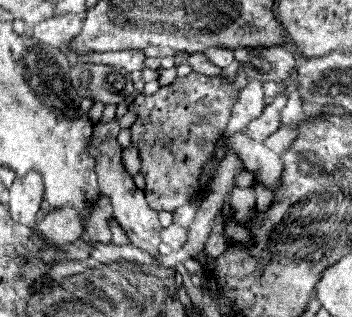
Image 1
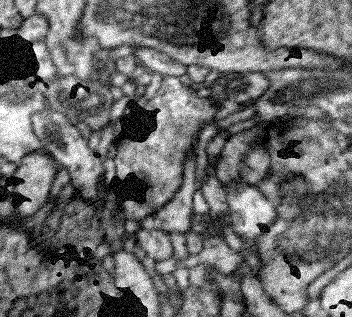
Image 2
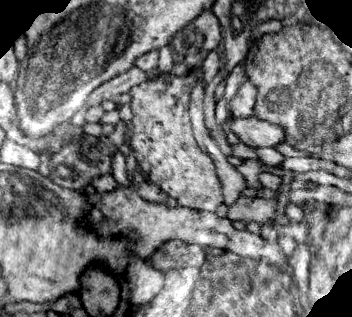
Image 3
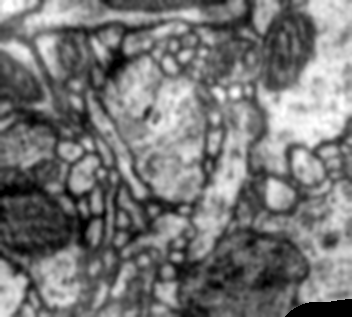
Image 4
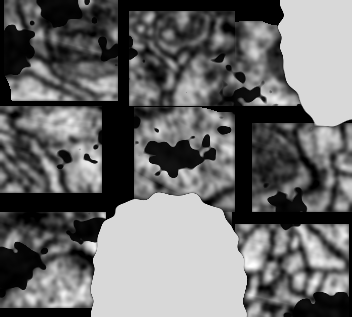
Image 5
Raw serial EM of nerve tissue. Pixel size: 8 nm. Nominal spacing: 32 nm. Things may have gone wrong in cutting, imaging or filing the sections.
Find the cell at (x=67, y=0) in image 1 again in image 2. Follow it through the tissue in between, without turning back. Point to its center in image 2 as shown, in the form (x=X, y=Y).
(x=33, y=30)

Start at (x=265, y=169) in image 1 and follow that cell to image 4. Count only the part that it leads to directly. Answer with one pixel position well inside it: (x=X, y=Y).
(x=81, y=182)

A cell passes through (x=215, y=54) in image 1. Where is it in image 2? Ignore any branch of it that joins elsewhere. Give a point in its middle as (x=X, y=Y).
(x=198, y=74)

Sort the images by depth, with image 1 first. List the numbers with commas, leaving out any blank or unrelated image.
1, 4, 3, 5, 2

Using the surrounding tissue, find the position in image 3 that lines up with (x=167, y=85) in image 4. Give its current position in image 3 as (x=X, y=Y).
(x=136, y=120)

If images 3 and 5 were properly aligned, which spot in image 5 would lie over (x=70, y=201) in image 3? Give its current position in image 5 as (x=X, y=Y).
(x=216, y=44)

